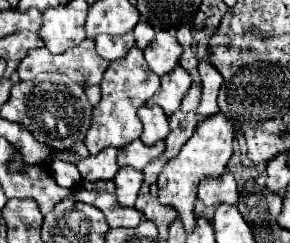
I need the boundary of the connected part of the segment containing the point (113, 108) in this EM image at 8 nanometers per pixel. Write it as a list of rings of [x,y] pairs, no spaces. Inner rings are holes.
[[[134,47],[124,59],[110,63],[100,87],[102,101],[92,109],[92,125],[84,137],[84,145],[90,151],[90,155],[96,155],[110,145],[124,147],[142,135],[142,123],[138,121],[136,111],[158,91],[160,77],[148,69],[142,51]]]

